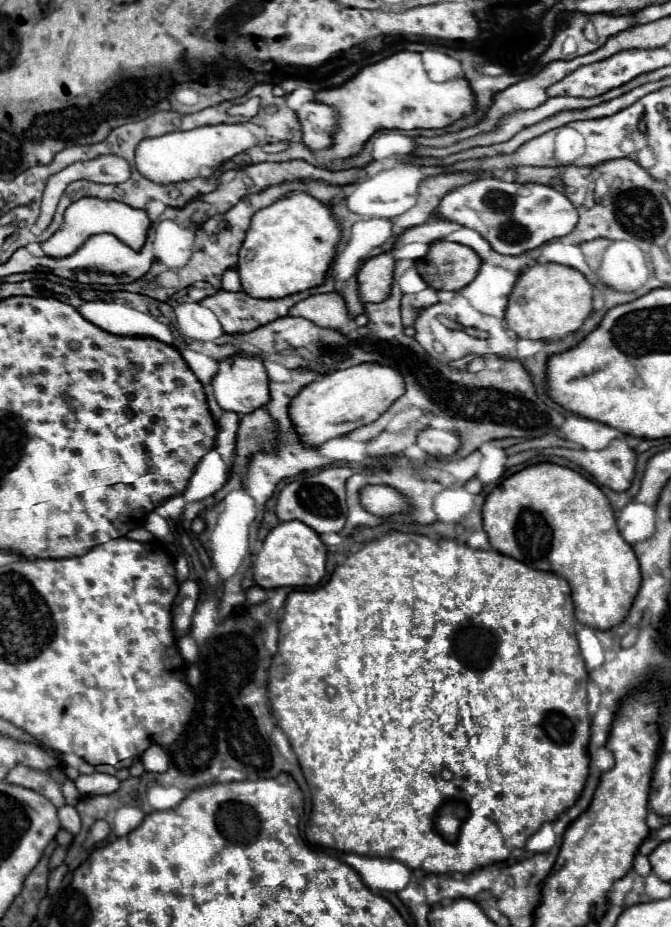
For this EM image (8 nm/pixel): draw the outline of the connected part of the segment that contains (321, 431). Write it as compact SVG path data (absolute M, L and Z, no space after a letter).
M361 363L317 377L313 383L303 387L299 395L289 403L289 417L293 429L299 435L299 441L305 447L319 447L329 439L347 435L349 431L375 421L403 393L405 381L397 369L377 363Z

